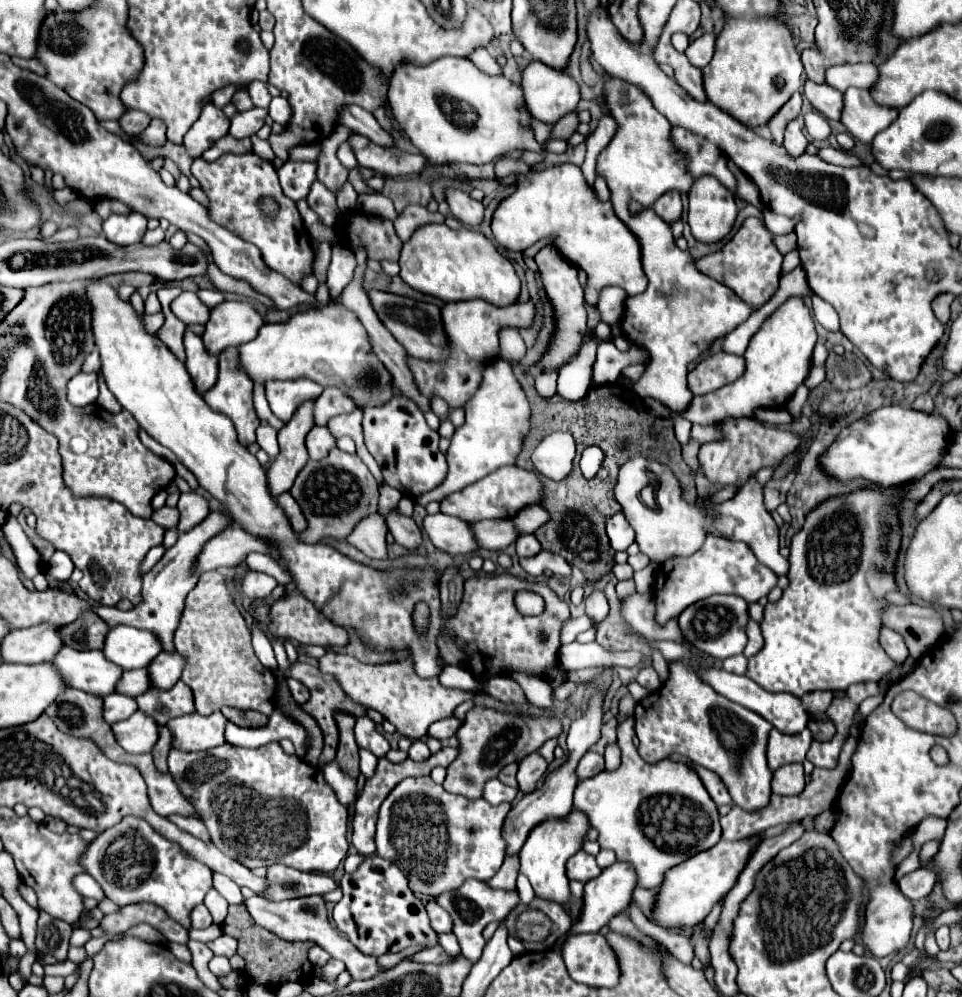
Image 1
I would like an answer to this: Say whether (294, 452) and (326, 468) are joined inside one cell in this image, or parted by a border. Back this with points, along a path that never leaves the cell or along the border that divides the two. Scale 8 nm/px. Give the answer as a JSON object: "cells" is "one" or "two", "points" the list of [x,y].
{"cells":"two","points":[[290,491],[300,470],[308,463],[309,459]]}

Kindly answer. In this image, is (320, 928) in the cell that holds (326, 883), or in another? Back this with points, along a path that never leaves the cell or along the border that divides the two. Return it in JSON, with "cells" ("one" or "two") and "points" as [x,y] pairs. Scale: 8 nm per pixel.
{"cells":"two","points":[[265,899],[265,901],[268,902],[278,903],[283,902],[284,900],[291,900],[294,898],[322,895]]}

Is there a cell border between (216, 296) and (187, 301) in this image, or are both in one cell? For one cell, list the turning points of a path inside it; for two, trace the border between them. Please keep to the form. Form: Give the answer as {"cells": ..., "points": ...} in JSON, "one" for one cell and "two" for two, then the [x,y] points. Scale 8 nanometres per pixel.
{"cells":"two","points":[[197,293],[198,298],[211,309]]}

